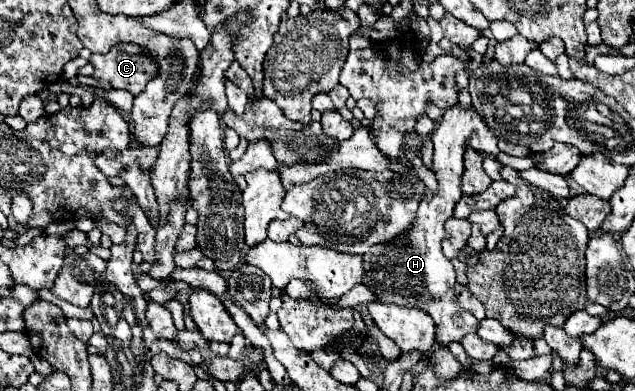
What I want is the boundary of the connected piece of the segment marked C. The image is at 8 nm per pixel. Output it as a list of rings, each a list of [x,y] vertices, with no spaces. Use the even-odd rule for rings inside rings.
[[[119,43],[115,47],[111,47],[111,51],[105,55],[93,55],[89,59],[89,63],[95,67],[95,73],[93,73],[95,79],[105,79],[111,87],[125,89],[133,95],[143,93],[145,85],[153,77],[157,77],[157,61],[153,61],[153,57],[149,53],[145,53],[145,49],[141,49],[133,43]]]

